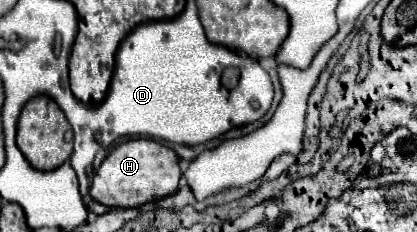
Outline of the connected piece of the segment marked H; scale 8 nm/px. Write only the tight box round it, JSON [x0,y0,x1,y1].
[90,140,182,208]

